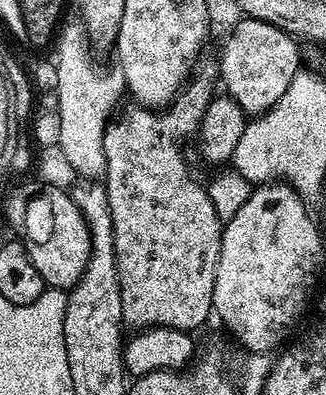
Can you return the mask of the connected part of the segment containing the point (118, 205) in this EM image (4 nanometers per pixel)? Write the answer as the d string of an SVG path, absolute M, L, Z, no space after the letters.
M207 58L196 62L189 82L166 107L123 107L104 129L105 186L113 217L121 313L124 324L131 329L172 327L195 333L213 315L213 285L217 281L217 261L221 257L225 223L218 219L206 186L191 176L182 147L186 139L196 138L205 109L217 94L219 64L214 58Z

